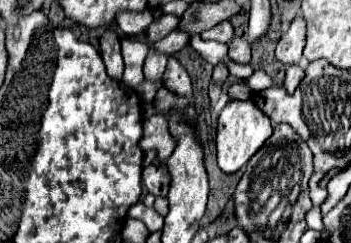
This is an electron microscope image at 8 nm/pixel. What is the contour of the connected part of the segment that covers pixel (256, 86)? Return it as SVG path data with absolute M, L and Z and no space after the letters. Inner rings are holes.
M255 71L251 75L251 79L247 77L247 79L243 79L243 83L247 83L251 91L261 91L265 87L271 87L273 85L273 79L269 79L269 75L265 75L263 71Z

